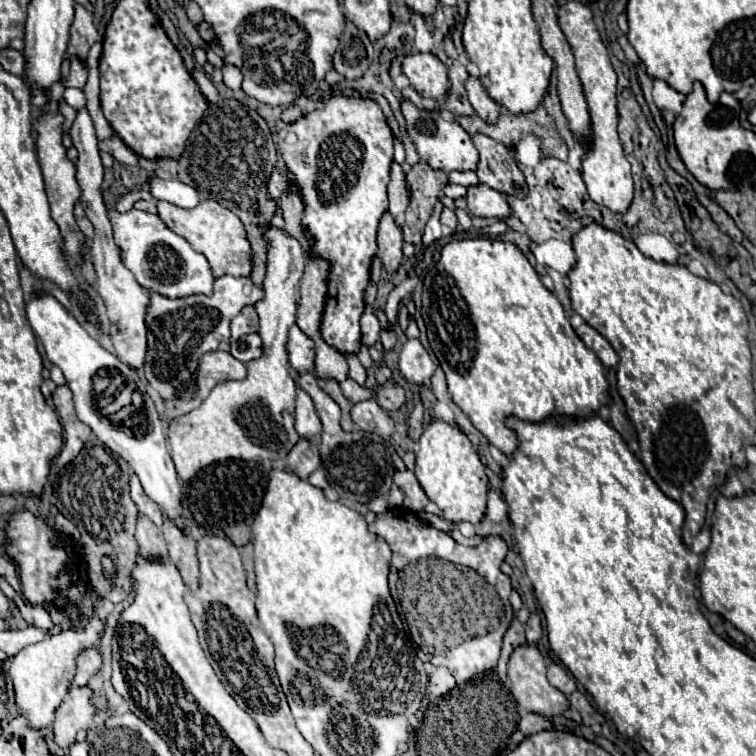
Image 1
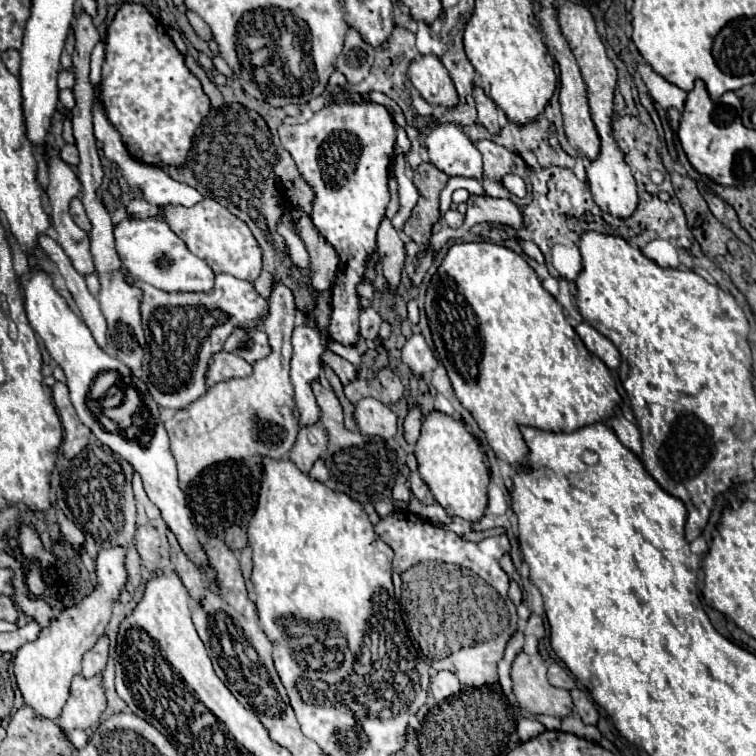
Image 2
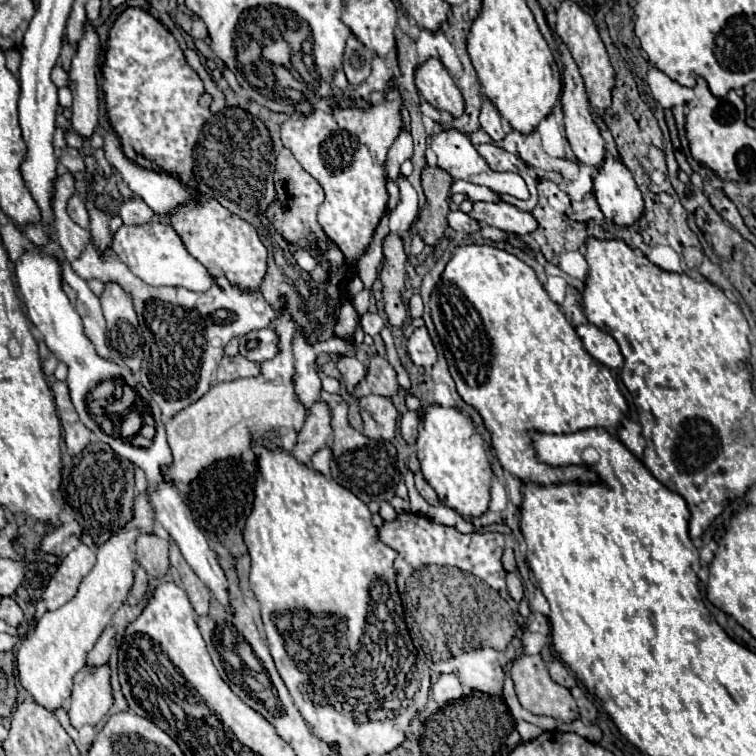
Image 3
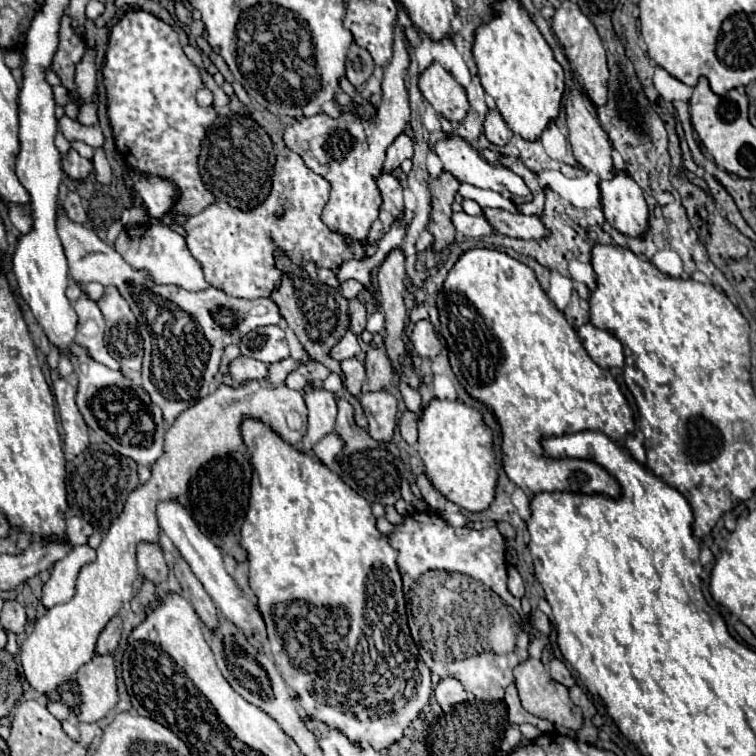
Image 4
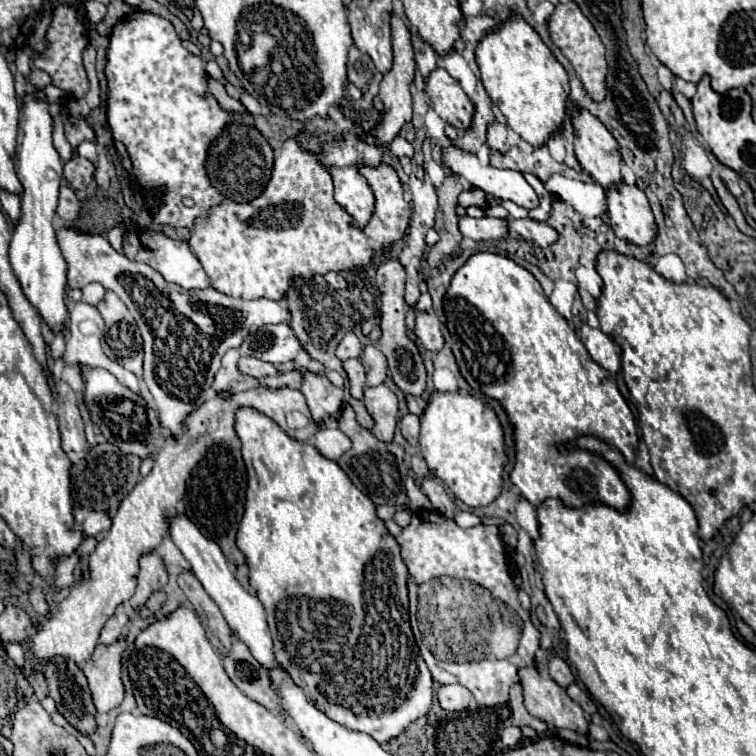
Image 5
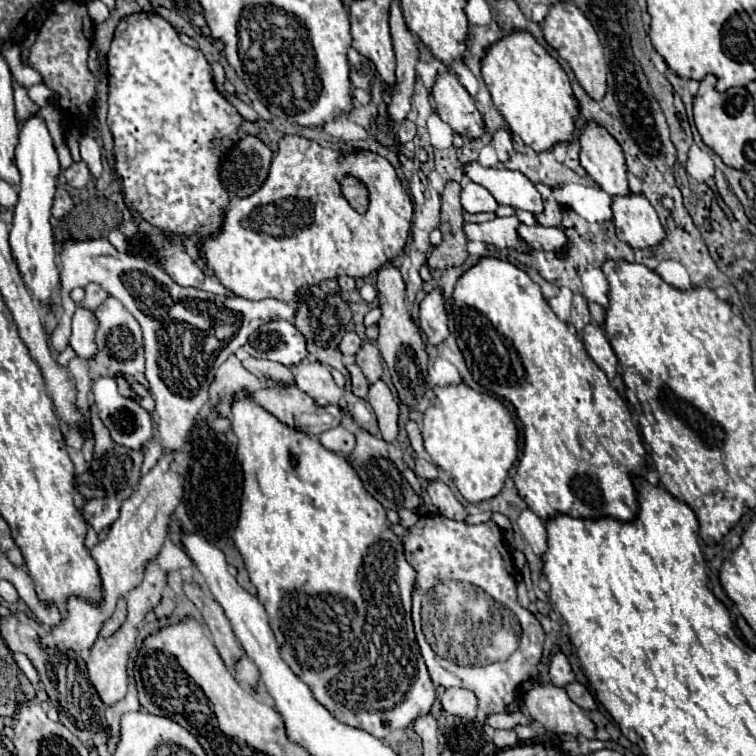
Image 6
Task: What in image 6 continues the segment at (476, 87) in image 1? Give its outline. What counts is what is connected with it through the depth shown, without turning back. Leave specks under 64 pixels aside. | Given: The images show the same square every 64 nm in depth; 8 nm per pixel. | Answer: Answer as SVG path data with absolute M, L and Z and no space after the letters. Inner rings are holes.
M498 130L498 132L494 134L490 146L496 150L500 162L506 162L506 160L512 156L512 152L514 152L514 148L512 148L512 138L510 138L510 132L508 132L508 130Z

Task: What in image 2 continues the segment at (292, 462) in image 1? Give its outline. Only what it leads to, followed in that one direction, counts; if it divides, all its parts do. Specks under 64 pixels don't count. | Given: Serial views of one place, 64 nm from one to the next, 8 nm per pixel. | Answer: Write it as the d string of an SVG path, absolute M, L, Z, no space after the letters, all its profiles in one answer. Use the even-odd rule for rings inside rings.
M318 420L318 422L310 424L310 426L304 426L298 432L298 440L296 440L294 448L290 450L290 460L302 472L308 472L312 468L312 464L326 452L326 446L328 446L326 428Z

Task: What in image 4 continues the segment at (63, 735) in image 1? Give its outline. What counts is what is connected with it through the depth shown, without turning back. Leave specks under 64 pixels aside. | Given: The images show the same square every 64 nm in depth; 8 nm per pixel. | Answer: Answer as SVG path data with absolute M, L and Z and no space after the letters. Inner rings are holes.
M94 654L76 674L78 692L82 696L78 722L98 722L118 704L116 662L114 654Z

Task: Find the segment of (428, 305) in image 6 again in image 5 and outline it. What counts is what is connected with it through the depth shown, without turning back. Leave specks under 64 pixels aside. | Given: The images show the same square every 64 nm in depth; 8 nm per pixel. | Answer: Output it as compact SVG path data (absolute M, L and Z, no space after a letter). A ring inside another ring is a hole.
M434 310L428 312L418 312L416 316L416 328L414 334L418 338L418 344L426 350L438 352L444 346L444 336L442 336L442 324Z

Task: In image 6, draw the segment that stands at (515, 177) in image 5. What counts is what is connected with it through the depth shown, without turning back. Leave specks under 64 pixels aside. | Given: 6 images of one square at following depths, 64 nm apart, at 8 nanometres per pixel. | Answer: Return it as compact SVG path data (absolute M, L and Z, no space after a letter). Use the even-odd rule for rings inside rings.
M472 162L466 166L466 176L484 186L498 204L508 204L516 210L528 210L532 214L540 214L544 210L540 192L522 172L484 168L478 162Z

